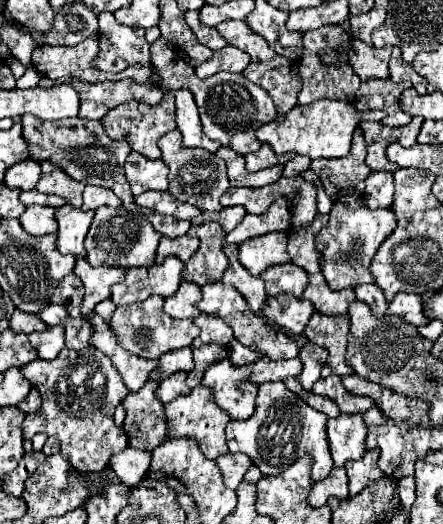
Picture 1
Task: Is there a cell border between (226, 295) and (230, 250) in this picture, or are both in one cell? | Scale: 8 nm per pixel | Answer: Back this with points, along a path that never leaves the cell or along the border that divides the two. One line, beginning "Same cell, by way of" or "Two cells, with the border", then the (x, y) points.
Two cells, with the border (221, 280), (223, 283), (235, 287), (245, 298), (251, 311), (261, 315)

